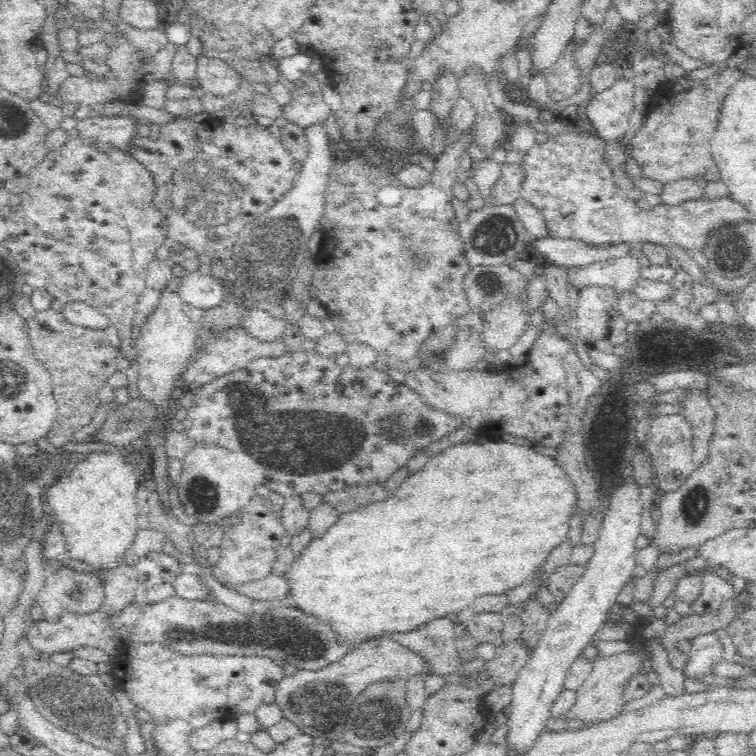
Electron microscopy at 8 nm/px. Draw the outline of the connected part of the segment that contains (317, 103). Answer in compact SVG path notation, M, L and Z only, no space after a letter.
M309 92L291 97L282 109L285 118L302 128L321 126L333 115L332 108L324 102L320 94L310 94Z

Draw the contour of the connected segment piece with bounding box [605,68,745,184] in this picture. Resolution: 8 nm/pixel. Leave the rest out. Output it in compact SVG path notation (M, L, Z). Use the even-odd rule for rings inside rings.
M724 68L720 72L702 80L696 86L686 90L674 90L675 79L666 79L653 92L647 104L640 128L630 140L616 139L607 141L605 158L614 170L616 182L620 169L626 172L630 163L636 163L644 172L646 179L660 183L673 183L682 179L698 179L707 177L706 172L714 168L711 139L720 124L720 114L728 92L736 86L745 74L732 68Z

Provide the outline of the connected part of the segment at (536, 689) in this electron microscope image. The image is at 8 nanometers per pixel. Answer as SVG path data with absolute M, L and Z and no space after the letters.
M633 479L629 482L623 482L621 486L618 486L609 494L610 498L605 500L605 503L609 506L609 512L606 514L604 524L602 524L602 528L599 530L598 538L594 541L594 554L587 563L586 572L584 572L580 580L577 580L572 585L570 592L561 602L552 607L544 632L531 650L530 659L524 666L521 666L514 682L512 682L511 712L507 721L508 725L510 725L508 743L514 745L520 751L523 751L529 744L532 744L538 733L544 730L544 726L551 716L550 709L560 692L565 688L570 665L578 656L587 652L586 645L590 640L596 640L595 634L609 618L611 608L616 603L615 598L617 594L632 577L638 551L634 547L634 540L641 532L639 524L641 513L643 512L637 486L638 484Z

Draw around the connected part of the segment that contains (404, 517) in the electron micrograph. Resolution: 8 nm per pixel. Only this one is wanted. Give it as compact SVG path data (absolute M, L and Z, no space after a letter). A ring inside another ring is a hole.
M485 439L480 443L454 444L443 446L442 452L429 456L425 465L412 471L393 491L392 498L386 500L374 500L366 504L360 504L356 510L350 510L340 514L338 521L332 523L321 535L314 535L308 542L308 546L295 555L284 572L286 580L286 596L282 602L290 600L296 610L306 614L308 618L314 618L316 622L326 622L324 626L330 628L334 634L334 640L338 644L346 644L354 649L376 638L388 637L392 632L408 632L428 624L430 620L442 618L446 614L464 610L472 604L476 596L482 594L504 594L506 590L518 586L532 574L536 564L544 560L552 546L556 546L566 536L566 518L574 500L574 490L566 474L556 466L556 461L547 455L533 450L528 442L517 440L515 442L489 442Z

